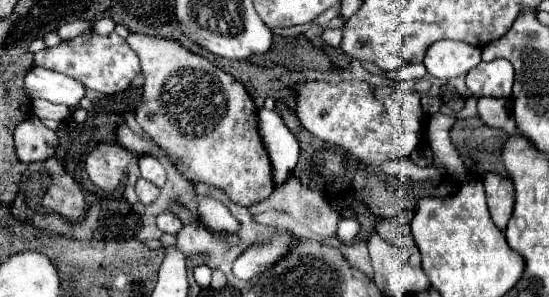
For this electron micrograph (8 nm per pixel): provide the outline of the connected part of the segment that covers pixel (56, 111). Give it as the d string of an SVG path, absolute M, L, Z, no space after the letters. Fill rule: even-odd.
M36 99L34 101L34 115L38 117L46 117L46 119L54 119L54 121L64 121L70 115L70 109L66 105L56 105L44 99Z

